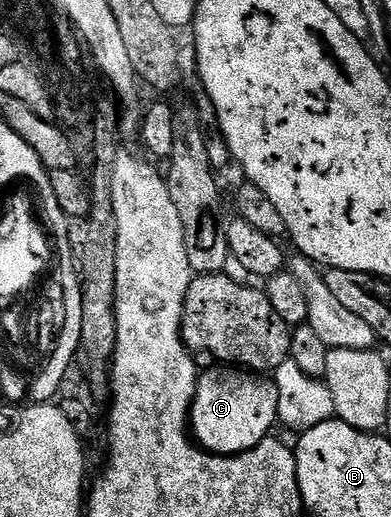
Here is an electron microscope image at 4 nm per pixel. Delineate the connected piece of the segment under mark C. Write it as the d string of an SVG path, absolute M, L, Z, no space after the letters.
M215 365L212 371L207 371L199 379L199 384L194 384L193 398L189 403L189 431L193 436L194 442L205 451L210 451L213 455L239 455L242 451L249 450L250 447L256 447L262 439L268 438L272 434L271 426L276 426L279 417L279 395L275 392L274 386L267 383L258 374L252 373L246 369L236 369L231 365Z

